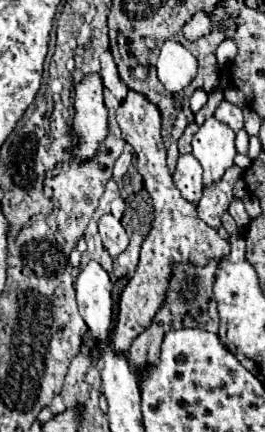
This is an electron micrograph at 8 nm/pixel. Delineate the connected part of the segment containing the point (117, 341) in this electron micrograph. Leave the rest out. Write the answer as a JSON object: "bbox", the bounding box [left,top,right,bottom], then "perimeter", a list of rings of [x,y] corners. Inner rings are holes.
{"bbox":[114,90,230,352],"perimeter":[[[128,90],[128,96],[120,102],[116,108],[116,120],[122,130],[122,138],[134,148],[138,156],[138,172],[144,178],[144,186],[148,194],[154,200],[156,218],[152,222],[152,230],[146,236],[142,250],[140,250],[140,262],[126,284],[122,296],[120,296],[120,312],[118,312],[118,324],[114,330],[114,348],[118,352],[124,352],[130,348],[130,344],[136,340],[140,332],[144,332],[154,314],[164,306],[166,302],[166,290],[172,276],[172,266],[188,262],[194,266],[206,266],[210,260],[224,260],[228,258],[230,244],[218,236],[214,228],[208,228],[196,214],[196,206],[182,198],[180,190],[172,182],[172,174],[166,166],[166,148],[162,142],[162,116],[156,104],[148,102],[144,94]]]}

